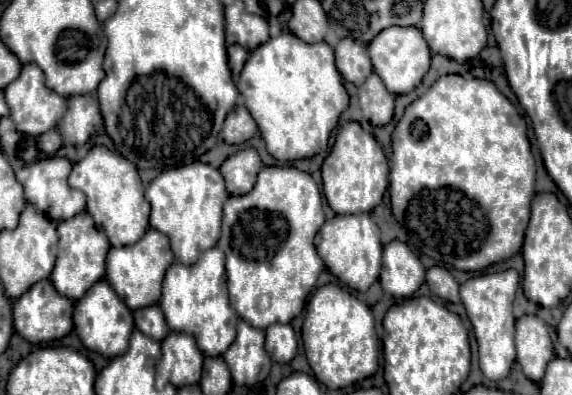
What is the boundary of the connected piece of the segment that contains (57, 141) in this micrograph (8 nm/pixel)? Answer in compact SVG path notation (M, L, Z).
M51 130L51 132L45 132L43 136L37 138L37 148L49 156L53 156L59 148L61 148L61 136L57 130Z

